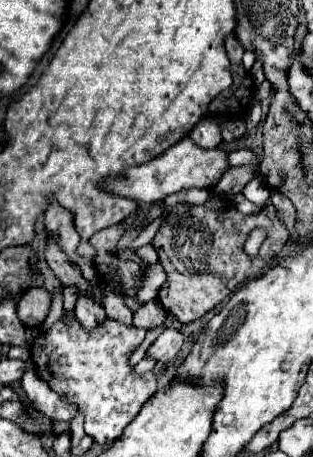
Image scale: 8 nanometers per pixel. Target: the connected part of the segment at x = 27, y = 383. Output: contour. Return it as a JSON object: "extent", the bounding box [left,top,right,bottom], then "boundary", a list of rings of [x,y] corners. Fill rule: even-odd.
{"extent":[20,371,76,421],"boundary":[[[26,371],[20,379],[20,387],[26,393],[26,403],[40,415],[52,421],[72,421],[76,409],[64,401],[62,395],[54,393],[34,371]]]}

